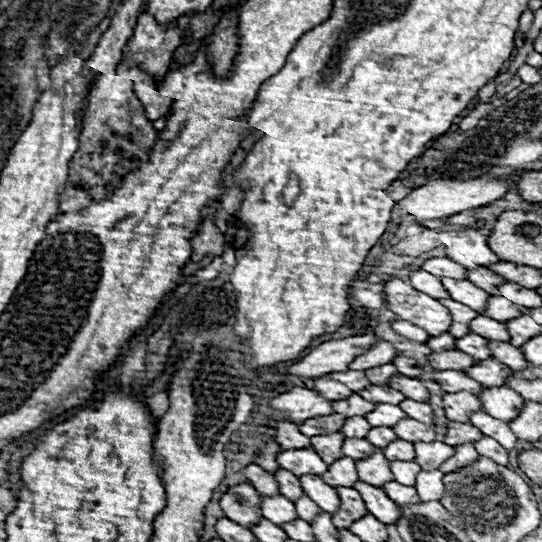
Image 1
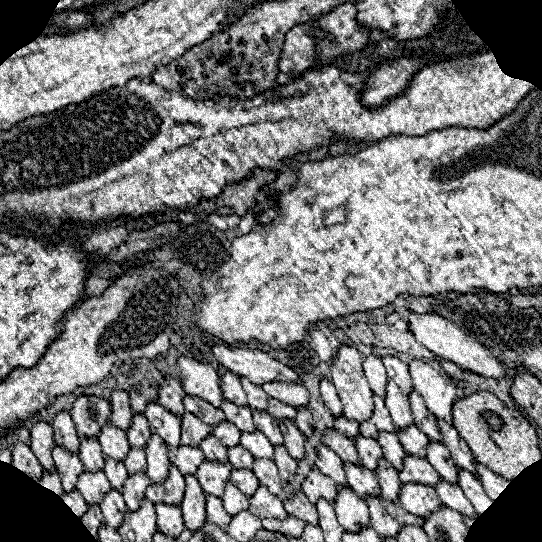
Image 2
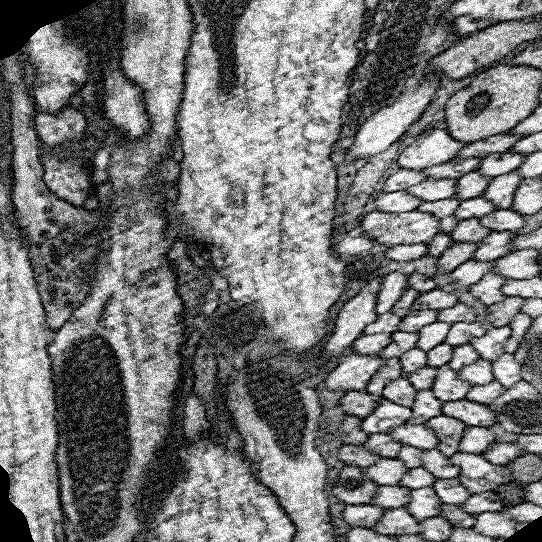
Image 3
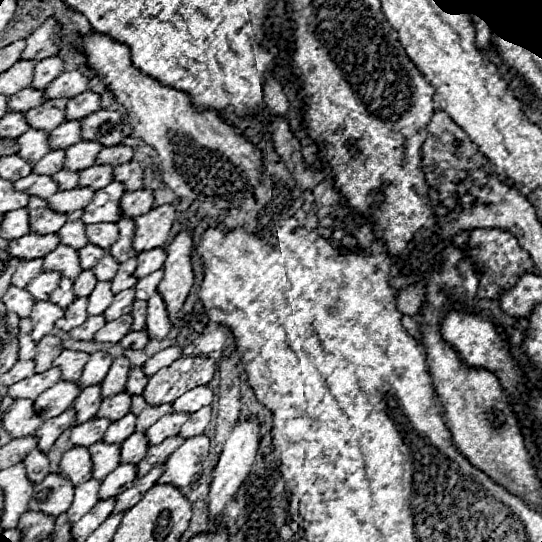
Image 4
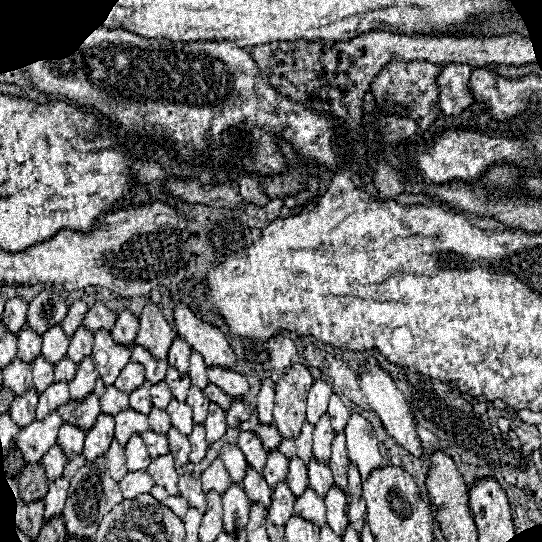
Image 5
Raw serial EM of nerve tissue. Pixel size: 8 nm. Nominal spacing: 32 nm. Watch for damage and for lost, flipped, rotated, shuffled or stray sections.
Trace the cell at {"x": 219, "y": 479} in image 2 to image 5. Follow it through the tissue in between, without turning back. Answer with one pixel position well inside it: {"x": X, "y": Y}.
{"x": 129, "y": 423}

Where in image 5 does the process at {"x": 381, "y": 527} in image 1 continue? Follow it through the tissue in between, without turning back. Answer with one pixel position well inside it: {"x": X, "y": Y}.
{"x": 70, "y": 439}

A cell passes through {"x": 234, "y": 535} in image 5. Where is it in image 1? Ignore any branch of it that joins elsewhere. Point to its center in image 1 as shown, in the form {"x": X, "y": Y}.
{"x": 532, "y": 426}

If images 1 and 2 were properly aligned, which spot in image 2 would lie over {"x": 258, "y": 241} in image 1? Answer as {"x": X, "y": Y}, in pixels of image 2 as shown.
{"x": 278, "y": 230}

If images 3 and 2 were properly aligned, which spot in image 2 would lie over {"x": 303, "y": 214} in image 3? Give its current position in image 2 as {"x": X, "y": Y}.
{"x": 335, "y": 285}

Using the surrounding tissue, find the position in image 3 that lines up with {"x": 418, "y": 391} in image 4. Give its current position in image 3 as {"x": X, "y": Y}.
{"x": 200, "y": 86}

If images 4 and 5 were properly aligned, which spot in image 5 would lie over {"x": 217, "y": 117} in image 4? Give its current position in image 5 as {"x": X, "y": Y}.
{"x": 105, "y": 216}

